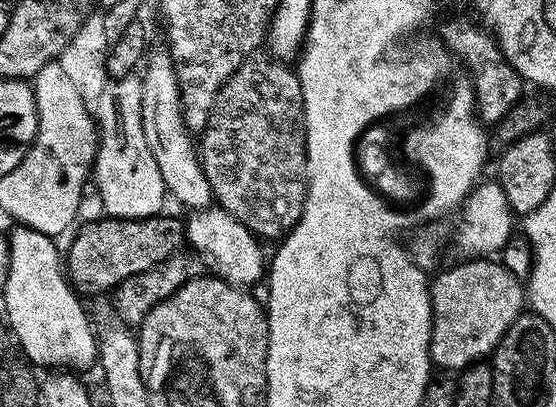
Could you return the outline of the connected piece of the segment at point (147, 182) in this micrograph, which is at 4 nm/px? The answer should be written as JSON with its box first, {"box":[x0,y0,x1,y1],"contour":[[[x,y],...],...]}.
{"box":[94,75,166,220],"contour":[[[129,75],[108,83],[94,105],[94,120],[98,134],[94,181],[100,192],[103,211],[109,218],[142,220],[157,216],[166,200],[166,190],[158,163],[146,145],[143,134],[140,81]]]}

